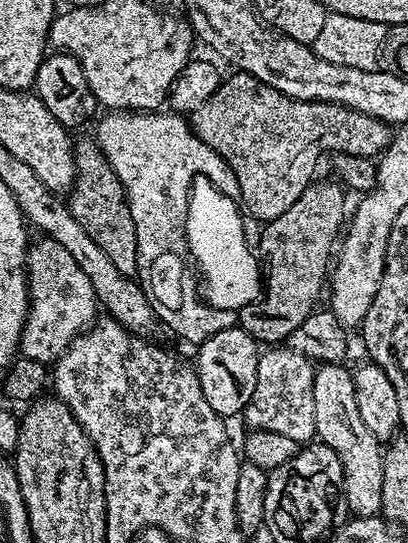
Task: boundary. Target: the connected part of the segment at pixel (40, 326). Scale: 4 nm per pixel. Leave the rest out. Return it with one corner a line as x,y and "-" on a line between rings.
42,236
39,239
26,252
30,311
26,313
26,322
22,326
20,354
24,358
53,364
70,347
72,340
95,321
100,303
88,276
84,276
80,264
72,260
72,252
67,252
51,238

